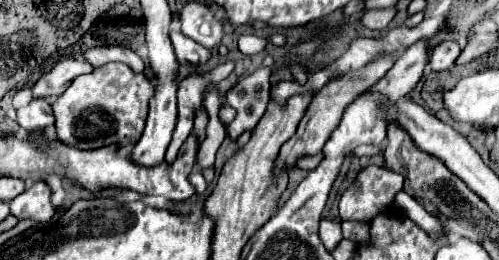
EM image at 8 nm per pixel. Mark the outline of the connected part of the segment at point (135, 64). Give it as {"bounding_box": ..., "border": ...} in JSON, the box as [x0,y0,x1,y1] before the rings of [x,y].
{"bounding_box":[82,46,144,72],"border":[[[96,46],[96,48],[88,48],[82,54],[94,68],[108,64],[108,62],[124,62],[128,64],[134,72],[142,72],[144,70],[144,62],[138,54],[134,54],[130,48],[124,46]]]}

